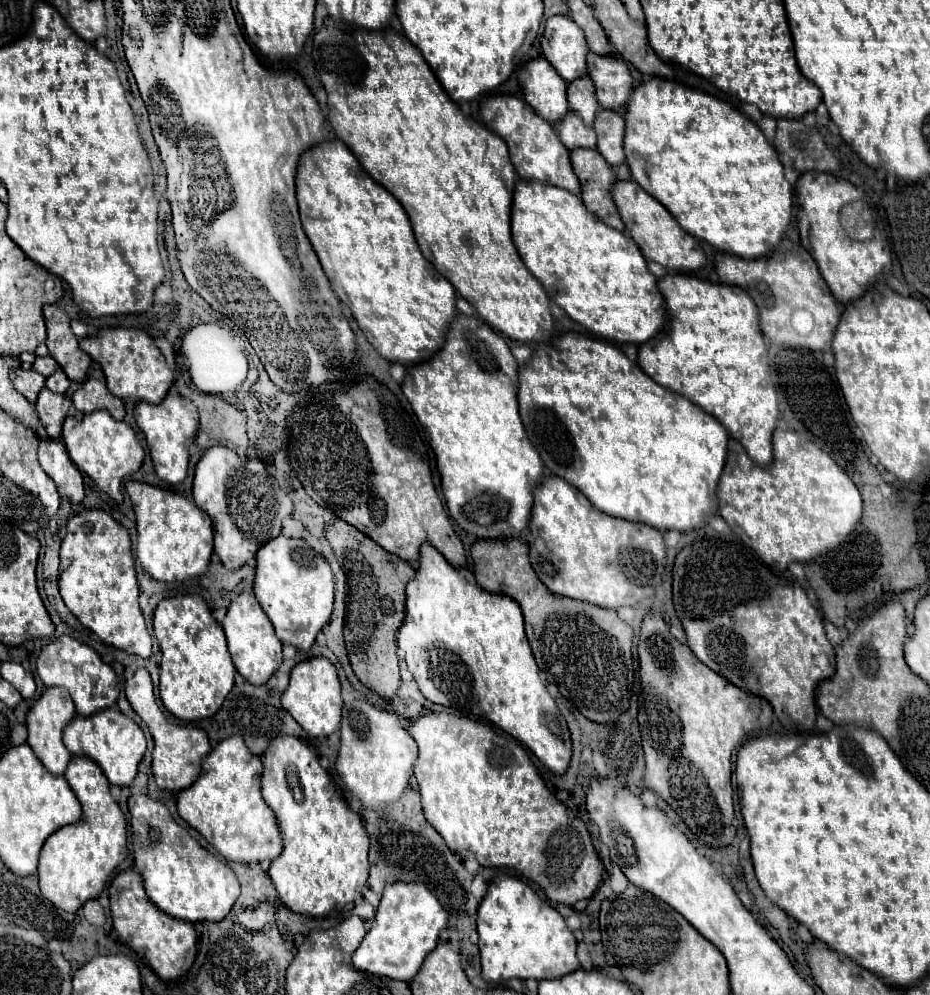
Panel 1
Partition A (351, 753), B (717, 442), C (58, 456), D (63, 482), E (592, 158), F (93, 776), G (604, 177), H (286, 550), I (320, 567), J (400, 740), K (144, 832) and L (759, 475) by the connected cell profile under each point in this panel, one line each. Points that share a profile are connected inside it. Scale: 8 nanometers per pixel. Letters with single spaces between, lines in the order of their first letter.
A J
B
C D
E G
F
H I
K
L

